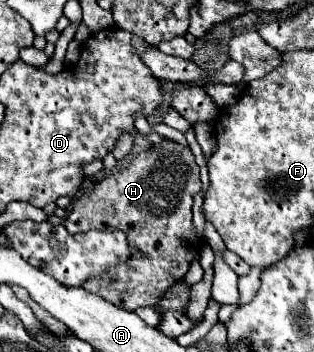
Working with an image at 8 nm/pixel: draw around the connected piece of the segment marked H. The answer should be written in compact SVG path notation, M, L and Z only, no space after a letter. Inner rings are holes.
M163 138L161 144L155 144L149 150L129 154L127 164L123 164L119 172L109 174L93 190L89 190L89 194L83 194L79 200L75 200L71 214L63 222L71 234L87 230L121 230L127 234L129 240L131 256L127 258L127 262L111 266L103 276L85 280L83 288L129 312L133 312L139 306L153 306L179 276L185 276L185 272L189 270L189 262L197 256L201 248L201 242L191 222L193 196L199 190L201 190L199 166L189 146Z

